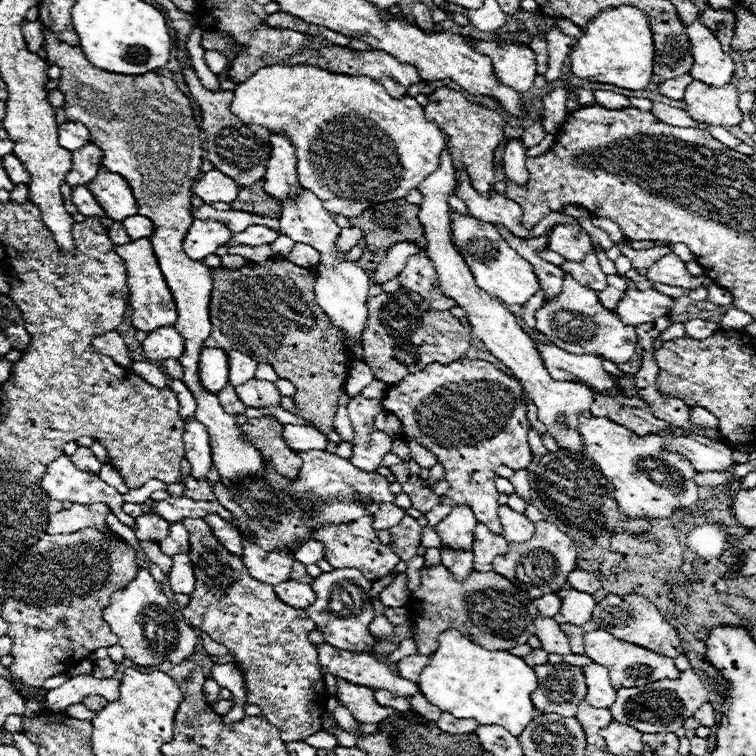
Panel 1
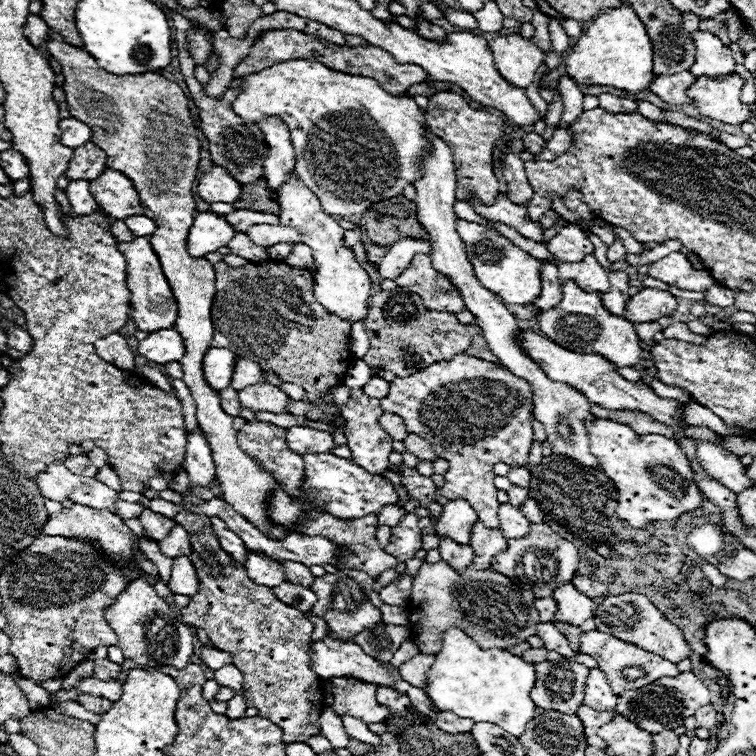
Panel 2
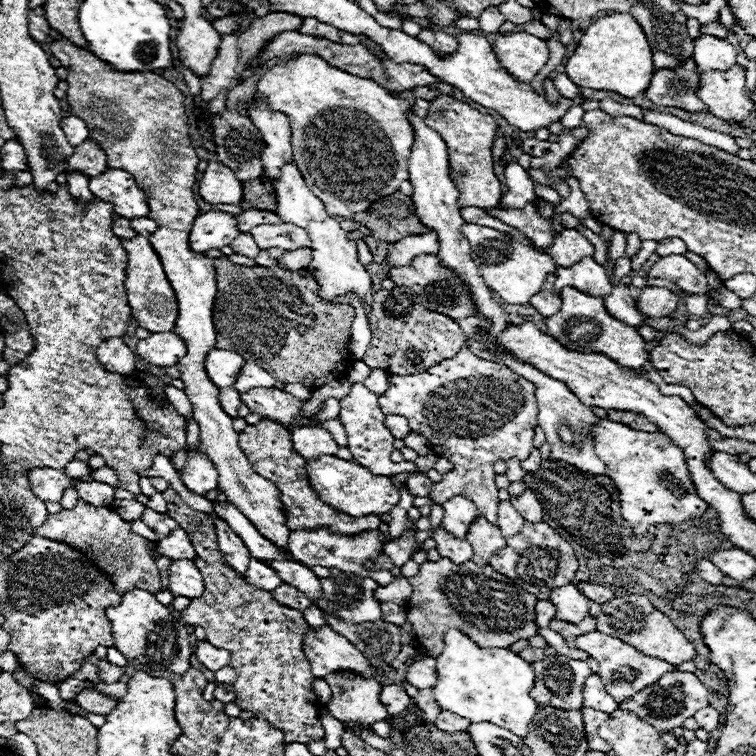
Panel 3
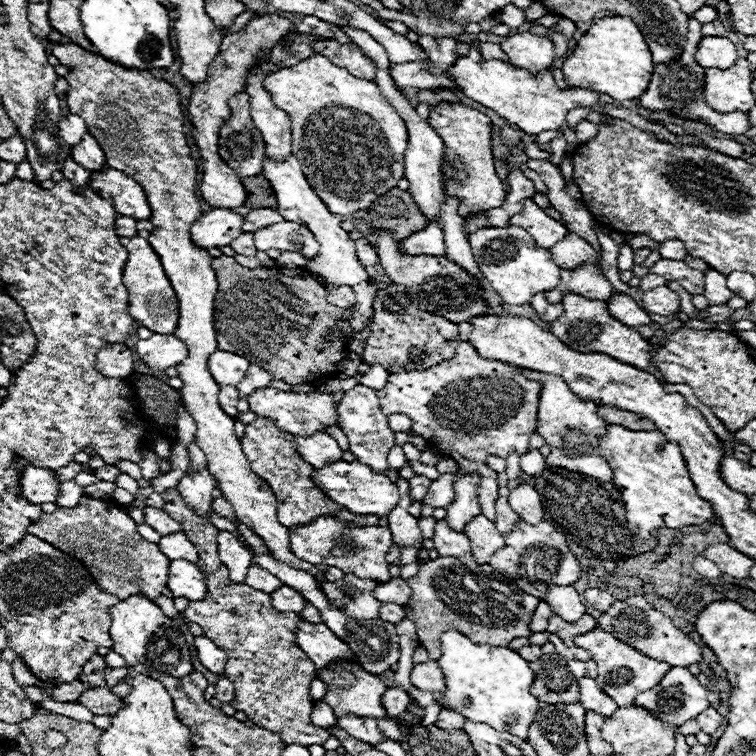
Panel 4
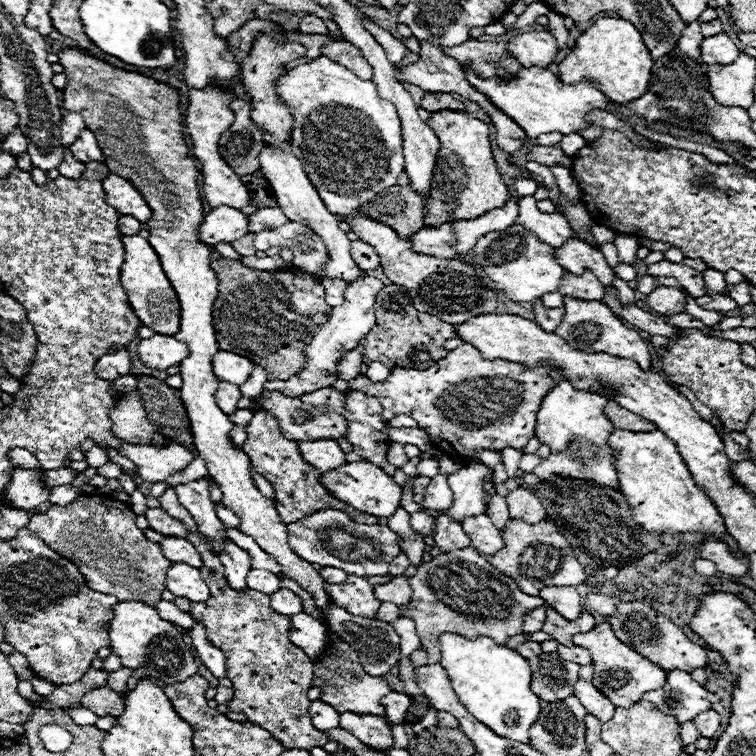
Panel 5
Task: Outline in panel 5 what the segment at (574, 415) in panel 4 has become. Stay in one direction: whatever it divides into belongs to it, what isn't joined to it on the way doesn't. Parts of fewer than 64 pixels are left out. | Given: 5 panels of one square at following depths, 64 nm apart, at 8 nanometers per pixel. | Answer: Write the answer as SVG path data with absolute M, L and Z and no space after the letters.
M560 380L552 392L544 396L536 418L536 436L542 444L550 446L550 456L534 470L540 480L546 480L548 476L568 476L594 480L618 490L618 474L612 458L612 448L606 444L614 430L614 424L602 414L606 404L608 400L602 396L574 390L568 380Z

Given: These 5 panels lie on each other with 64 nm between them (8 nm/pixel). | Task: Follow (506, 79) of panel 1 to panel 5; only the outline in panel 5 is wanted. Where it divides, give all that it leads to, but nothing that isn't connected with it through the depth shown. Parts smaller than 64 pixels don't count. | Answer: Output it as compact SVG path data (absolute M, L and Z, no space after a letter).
M532 30L532 32L512 36L506 42L506 50L524 68L530 68L530 66L548 68L548 64L558 54L558 44L548 30Z

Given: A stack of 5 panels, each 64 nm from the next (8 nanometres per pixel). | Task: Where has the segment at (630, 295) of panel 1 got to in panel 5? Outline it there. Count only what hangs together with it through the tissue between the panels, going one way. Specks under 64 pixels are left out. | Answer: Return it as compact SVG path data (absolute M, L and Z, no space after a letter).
M658 286L654 288L648 296L646 296L646 302L648 306L662 314L662 316L674 316L678 312L684 310L684 304L686 304L686 298L680 290L676 288L668 288L668 286Z

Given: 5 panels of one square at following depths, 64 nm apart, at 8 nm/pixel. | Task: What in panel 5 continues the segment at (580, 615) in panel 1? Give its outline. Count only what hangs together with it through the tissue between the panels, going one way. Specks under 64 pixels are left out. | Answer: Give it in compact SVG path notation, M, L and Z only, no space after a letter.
M546 586L540 590L540 598L544 598L560 616L566 616L566 620L576 620L584 612L580 594L574 586Z

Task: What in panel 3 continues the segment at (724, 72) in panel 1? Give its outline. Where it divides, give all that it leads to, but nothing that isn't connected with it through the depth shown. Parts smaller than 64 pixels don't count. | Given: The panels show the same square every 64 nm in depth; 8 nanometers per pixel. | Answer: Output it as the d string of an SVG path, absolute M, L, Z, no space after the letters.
M700 34L694 40L694 62L700 74L706 70L726 72L736 64L736 50L726 40Z

